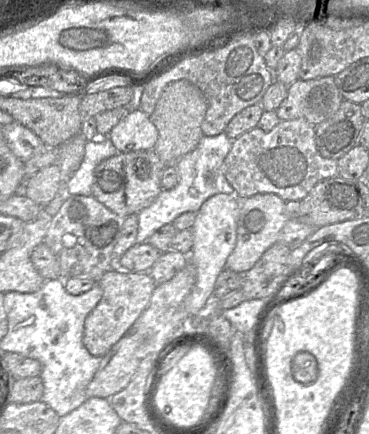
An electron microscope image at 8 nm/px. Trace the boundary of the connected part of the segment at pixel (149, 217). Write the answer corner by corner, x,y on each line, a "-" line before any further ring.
225,132
216,136
203,136
195,149
176,162
179,182
169,190
162,190
155,201
138,213
138,234
136,243
144,243
157,230
173,221
183,213
198,212
203,203
218,193
236,194
222,172
222,165
233,144

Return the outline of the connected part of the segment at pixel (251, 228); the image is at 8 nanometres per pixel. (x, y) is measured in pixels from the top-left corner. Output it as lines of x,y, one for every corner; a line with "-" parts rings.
274,193
256,194
240,199
236,245
226,261
226,268
245,274
266,250
279,241
280,232
290,218
286,215
286,201

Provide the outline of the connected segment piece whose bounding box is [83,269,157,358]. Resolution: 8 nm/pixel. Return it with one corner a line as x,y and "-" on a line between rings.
122,269
107,270
97,280
97,284
102,288
103,296
85,319
83,344
93,356
102,358
147,308
157,284
149,272
131,272

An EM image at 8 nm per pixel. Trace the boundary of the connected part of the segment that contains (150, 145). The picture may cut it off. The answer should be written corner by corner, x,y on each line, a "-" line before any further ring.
136,109
125,116
109,133
120,153
153,150
159,133
150,116

